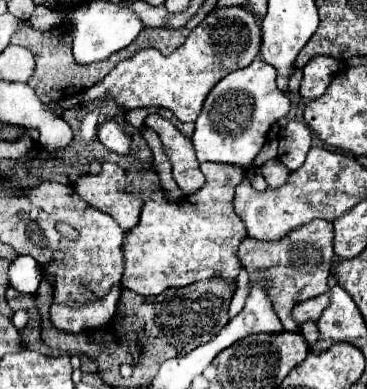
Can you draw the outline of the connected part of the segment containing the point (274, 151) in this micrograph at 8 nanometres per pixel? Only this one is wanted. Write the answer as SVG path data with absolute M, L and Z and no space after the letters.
M269 137L268 141L254 159L251 167L261 167L267 161L278 157L278 138Z

